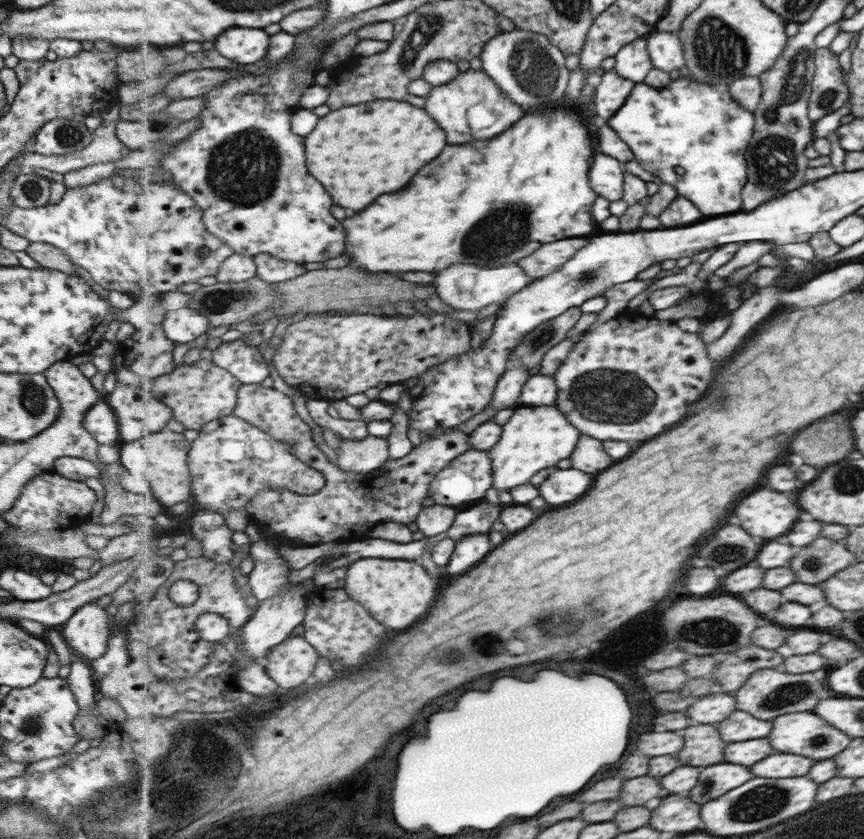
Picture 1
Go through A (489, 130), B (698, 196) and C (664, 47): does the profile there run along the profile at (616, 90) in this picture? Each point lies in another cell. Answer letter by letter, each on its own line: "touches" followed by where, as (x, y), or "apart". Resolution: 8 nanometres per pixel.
A: apart
B: touches (623, 104)
C: apart

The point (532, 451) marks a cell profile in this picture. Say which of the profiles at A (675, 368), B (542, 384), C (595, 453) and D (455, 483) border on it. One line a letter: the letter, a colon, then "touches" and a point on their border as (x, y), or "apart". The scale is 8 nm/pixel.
A: touches (568, 418)
B: touches (536, 405)
C: touches (576, 446)
D: touches (492, 468)

